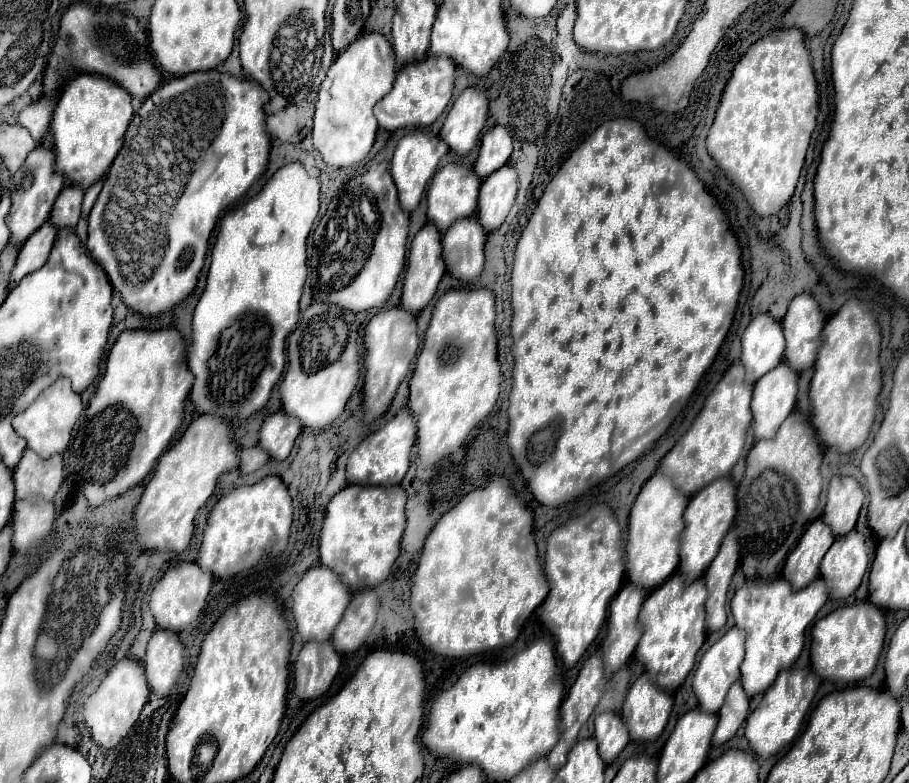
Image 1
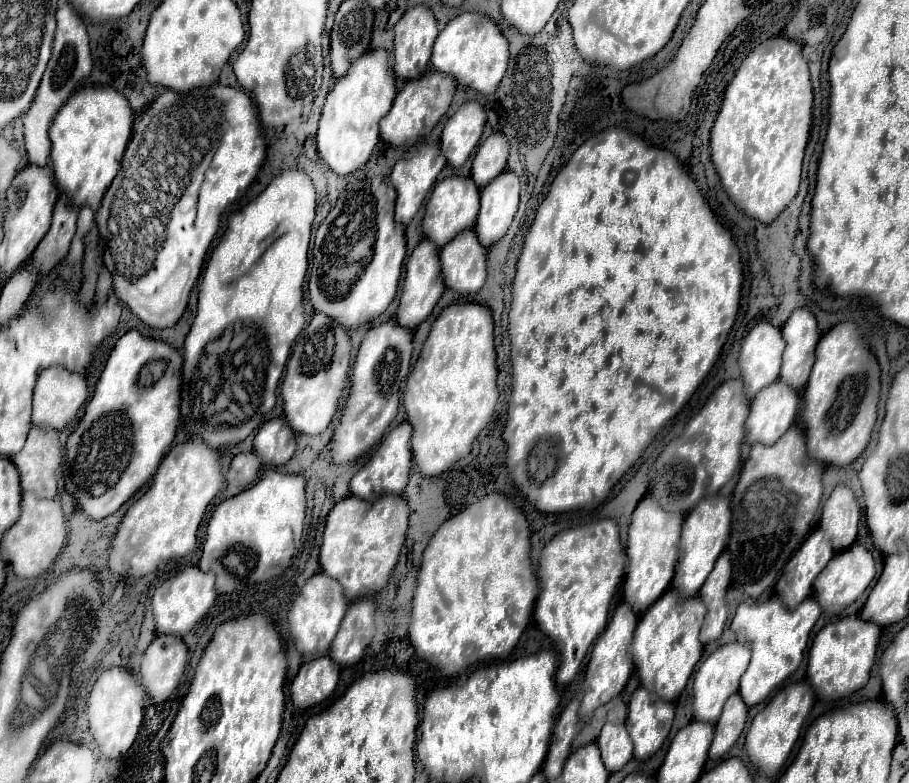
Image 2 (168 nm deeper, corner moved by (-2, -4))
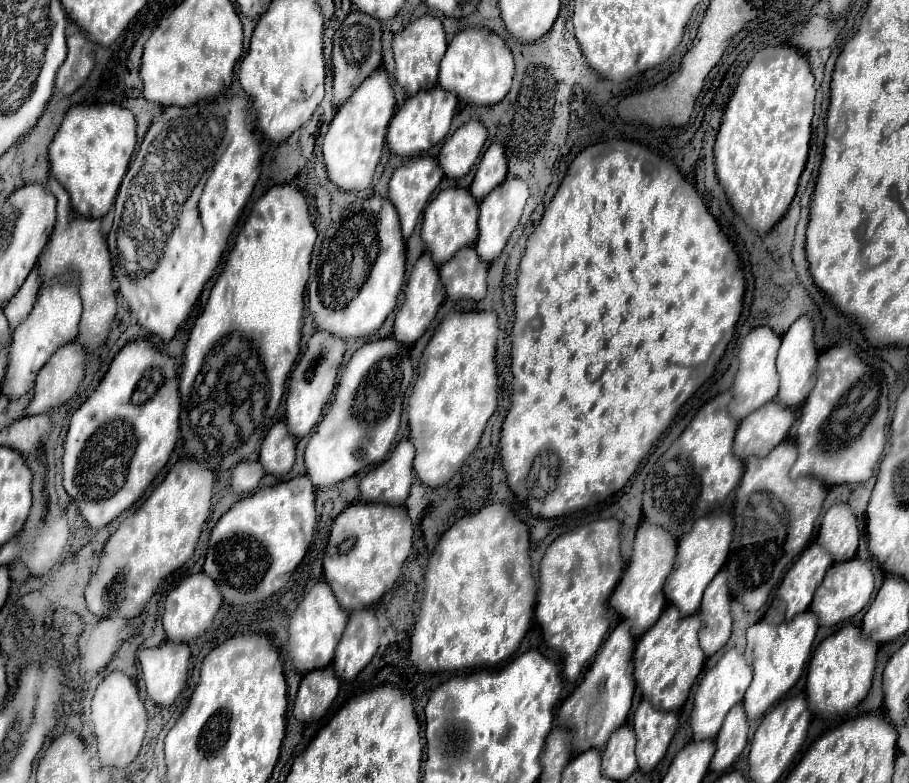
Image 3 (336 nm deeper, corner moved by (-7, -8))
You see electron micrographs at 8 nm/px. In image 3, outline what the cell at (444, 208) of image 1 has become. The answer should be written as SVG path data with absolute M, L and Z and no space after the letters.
M450 187L440 191L426 207L424 221L422 221L422 241L426 251L432 255L436 265L446 263L454 251L460 251L462 247L468 247L478 237L478 201L470 195L468 189L462 187Z

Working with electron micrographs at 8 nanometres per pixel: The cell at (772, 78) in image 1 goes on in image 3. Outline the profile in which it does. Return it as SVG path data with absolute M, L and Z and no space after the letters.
M766 47L754 55L754 59L742 71L732 99L726 105L722 115L722 125L716 135L714 145L714 165L720 185L726 191L726 197L732 209L744 219L744 223L758 231L760 235L768 233L788 211L798 179L804 171L810 143L810 125L814 117L814 75L806 57L794 47Z

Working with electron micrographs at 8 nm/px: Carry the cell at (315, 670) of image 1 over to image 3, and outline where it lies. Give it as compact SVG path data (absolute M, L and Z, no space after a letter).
M332 667L306 673L300 681L298 697L294 703L294 717L304 723L318 721L336 699L338 689L340 679L334 675Z

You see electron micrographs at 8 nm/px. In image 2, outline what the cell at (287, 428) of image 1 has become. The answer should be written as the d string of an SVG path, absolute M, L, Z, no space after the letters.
M271 419L257 431L253 445L263 463L285 465L295 453L295 433L285 419Z

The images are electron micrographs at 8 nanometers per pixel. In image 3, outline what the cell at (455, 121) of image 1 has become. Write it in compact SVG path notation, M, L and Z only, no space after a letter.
M468 121L452 137L448 137L438 153L438 163L444 169L446 177L464 177L476 163L486 137L488 131L478 121Z

